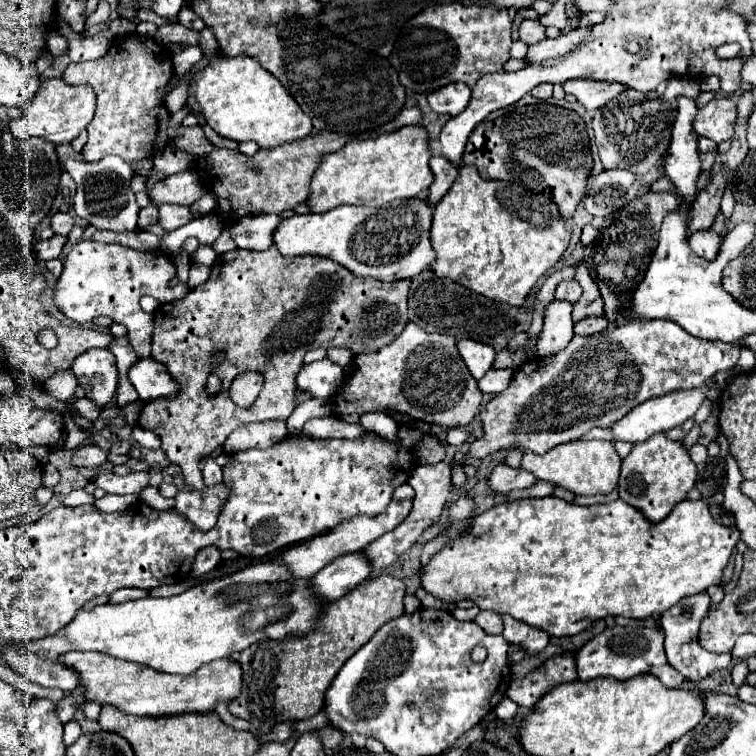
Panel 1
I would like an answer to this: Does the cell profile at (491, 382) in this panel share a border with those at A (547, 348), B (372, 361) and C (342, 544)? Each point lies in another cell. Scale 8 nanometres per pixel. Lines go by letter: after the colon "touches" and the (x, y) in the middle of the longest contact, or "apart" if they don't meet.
A: apart
B: touches (478, 388)
C: apart

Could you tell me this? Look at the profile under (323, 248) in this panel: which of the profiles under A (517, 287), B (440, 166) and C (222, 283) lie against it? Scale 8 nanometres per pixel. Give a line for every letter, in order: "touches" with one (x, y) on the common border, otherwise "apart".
A: touches (430, 236)
B: touches (429, 200)
C: touches (340, 265)

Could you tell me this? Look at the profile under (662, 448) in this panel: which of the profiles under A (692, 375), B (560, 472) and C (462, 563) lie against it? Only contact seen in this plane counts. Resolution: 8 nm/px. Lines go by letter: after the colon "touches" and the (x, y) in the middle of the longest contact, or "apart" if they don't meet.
A: apart
B: touches (619, 472)
C: touches (644, 514)

